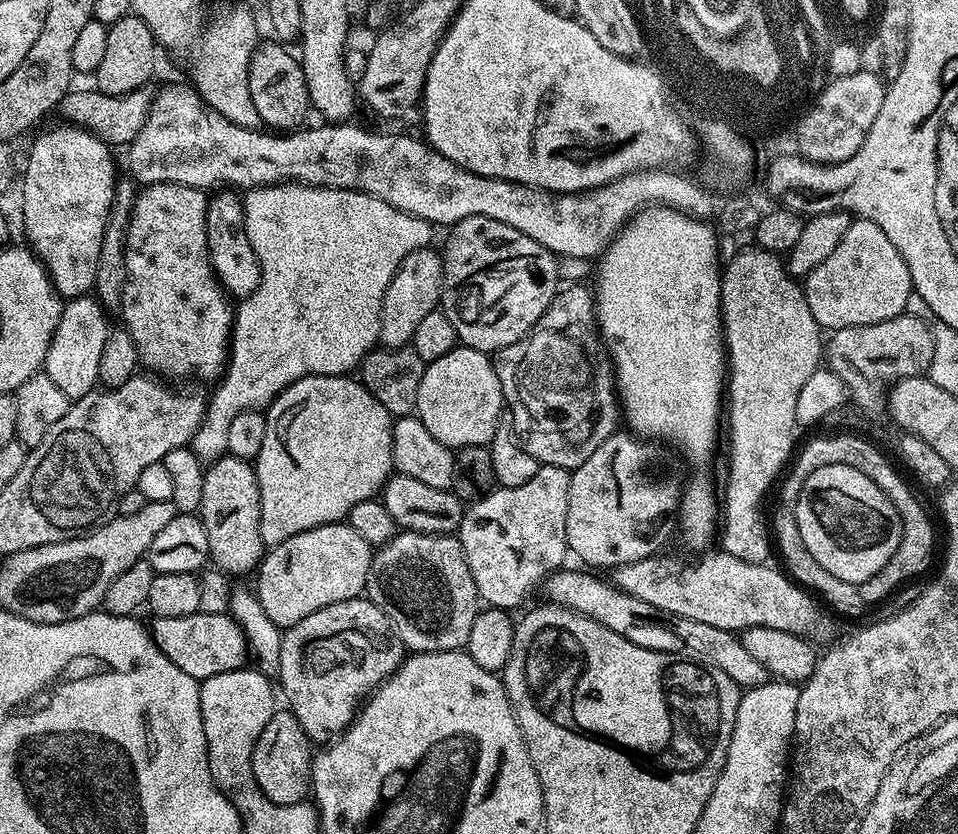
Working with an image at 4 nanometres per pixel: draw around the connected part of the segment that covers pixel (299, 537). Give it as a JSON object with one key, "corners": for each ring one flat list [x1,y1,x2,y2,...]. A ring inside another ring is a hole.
{"corners":[[348,523,327,524,314,530,306,530,294,534,294,538,286,538,277,548,267,549,255,573,254,591,258,602,262,602,262,610,277,624,280,629,293,628,302,618,322,610,326,606,334,606,334,602,346,602,365,595,368,586,368,571,372,561,373,545,366,542,352,529]]}

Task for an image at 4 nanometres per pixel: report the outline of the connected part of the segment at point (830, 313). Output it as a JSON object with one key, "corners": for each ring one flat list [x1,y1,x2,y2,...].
{"corners":[[859,218,853,219,846,234,842,234,842,242,834,246,830,258,818,262,812,273,803,277,802,287,806,294,806,302,810,306,810,314,814,314,814,322,818,322,824,330,886,322,895,316,905,315,906,302,914,295,910,270,906,270,906,262,902,262,902,254,894,250,890,238,886,238,886,234,882,234,882,230,874,226,874,222]]}

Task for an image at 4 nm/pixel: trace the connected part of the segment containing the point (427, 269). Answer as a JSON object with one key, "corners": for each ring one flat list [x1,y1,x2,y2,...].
{"corners":[[435,247,415,248,398,266,390,286,386,286,386,298,382,302,379,343,384,348,407,348,414,338,414,330,426,314,440,308,440,291,444,281,444,262]]}

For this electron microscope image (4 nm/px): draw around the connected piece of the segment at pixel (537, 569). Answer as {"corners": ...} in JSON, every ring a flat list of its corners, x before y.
{"corners":[[545,464,523,486,493,487,488,495,471,501,465,507,458,539,464,551,466,566,470,566,470,574,474,578,476,595,487,607,516,610,535,584,537,587,544,577,565,567,567,560,564,559,570,556,566,538,566,502,569,498,569,469]]}

